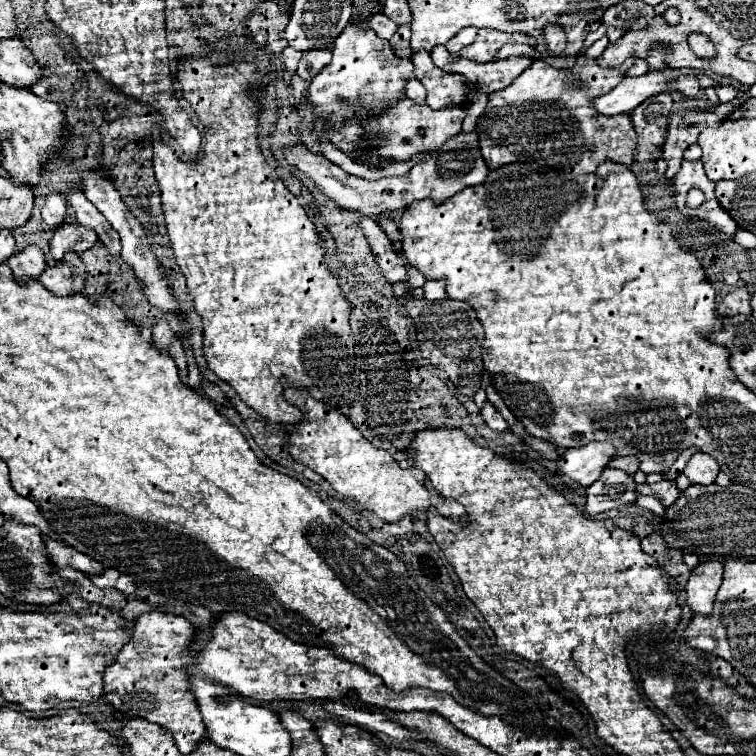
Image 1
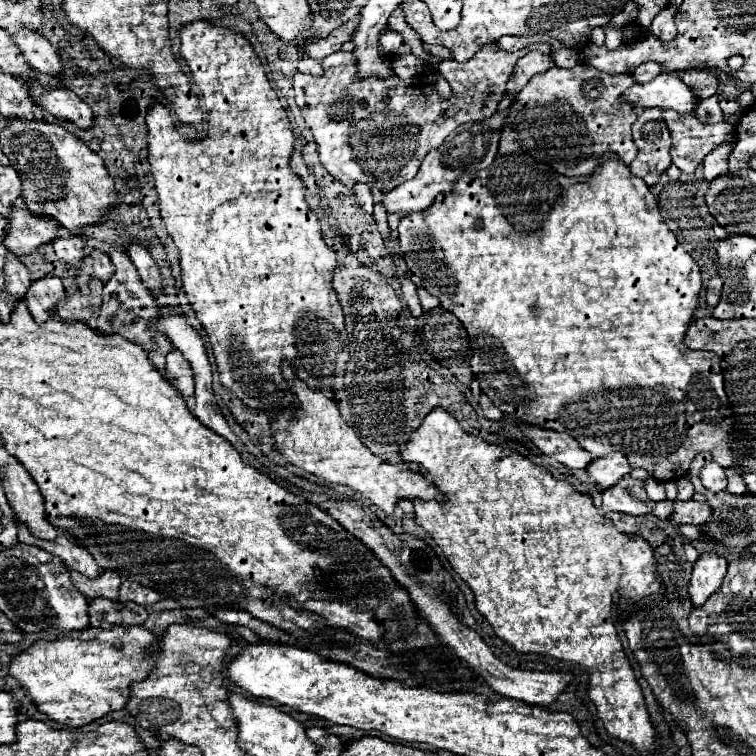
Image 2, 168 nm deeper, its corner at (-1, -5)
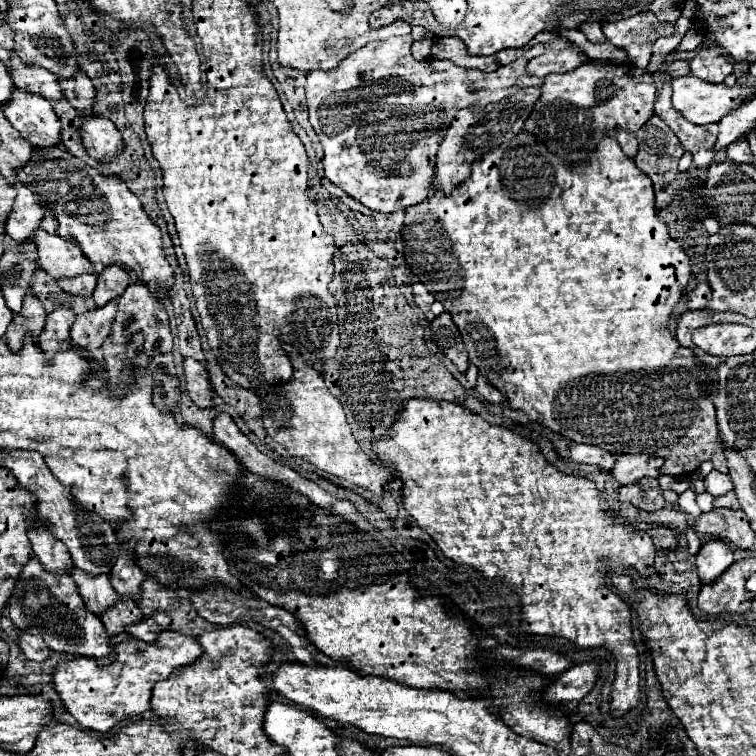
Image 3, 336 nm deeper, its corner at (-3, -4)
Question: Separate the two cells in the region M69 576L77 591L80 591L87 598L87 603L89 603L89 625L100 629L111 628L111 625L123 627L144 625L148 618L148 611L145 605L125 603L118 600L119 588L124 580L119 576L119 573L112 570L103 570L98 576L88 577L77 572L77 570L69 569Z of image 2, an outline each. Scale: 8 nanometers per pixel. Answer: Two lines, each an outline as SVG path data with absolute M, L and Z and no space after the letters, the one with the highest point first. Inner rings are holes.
M69 569L69 576L77 591L80 591L87 599L102 596L118 600L119 588L124 580L119 573L112 570L103 570L98 576L88 577L77 570Z
M102 596L87 599L89 603L89 625L100 629L111 628L111 625L132 627L144 625L148 618L145 605L120 602Z

